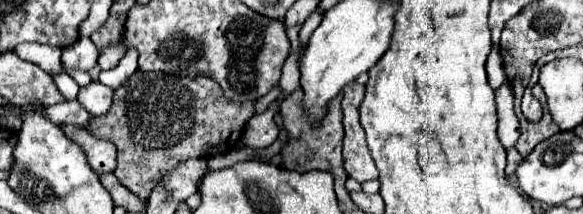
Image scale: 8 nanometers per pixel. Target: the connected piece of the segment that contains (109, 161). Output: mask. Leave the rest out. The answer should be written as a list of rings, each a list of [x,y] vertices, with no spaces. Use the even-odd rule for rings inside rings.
[[[65,124],[63,132],[65,132],[65,136],[69,140],[73,140],[75,144],[79,144],[83,148],[89,166],[97,174],[115,170],[115,166],[117,166],[117,150],[115,150],[115,146],[111,142],[95,138],[95,136],[87,134],[83,128],[71,126],[71,124]]]

